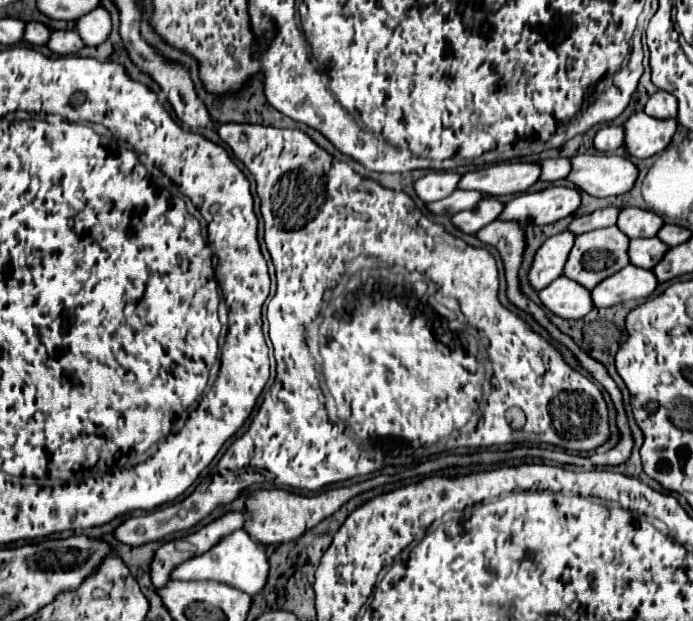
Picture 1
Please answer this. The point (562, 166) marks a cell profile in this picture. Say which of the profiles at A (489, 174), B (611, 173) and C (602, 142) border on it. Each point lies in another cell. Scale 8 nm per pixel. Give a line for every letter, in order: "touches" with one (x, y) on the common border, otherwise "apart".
A: touches (540, 170)
B: touches (569, 168)
C: apart

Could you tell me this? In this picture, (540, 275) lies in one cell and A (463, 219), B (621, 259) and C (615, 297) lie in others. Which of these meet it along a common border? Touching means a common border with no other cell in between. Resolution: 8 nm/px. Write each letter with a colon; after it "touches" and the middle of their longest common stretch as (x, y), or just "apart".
A: apart
B: touches (568, 254)
C: apart

